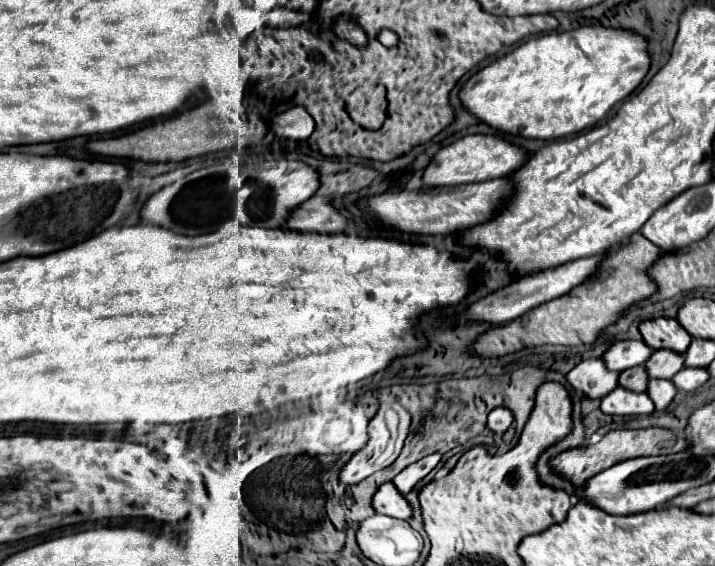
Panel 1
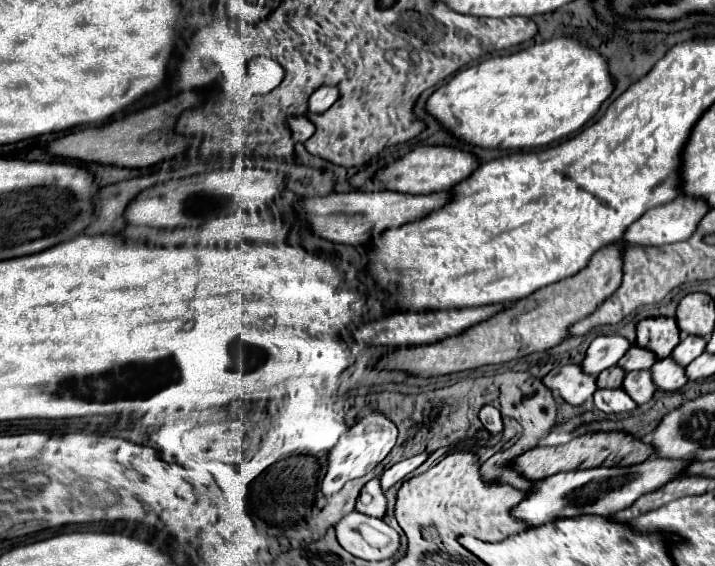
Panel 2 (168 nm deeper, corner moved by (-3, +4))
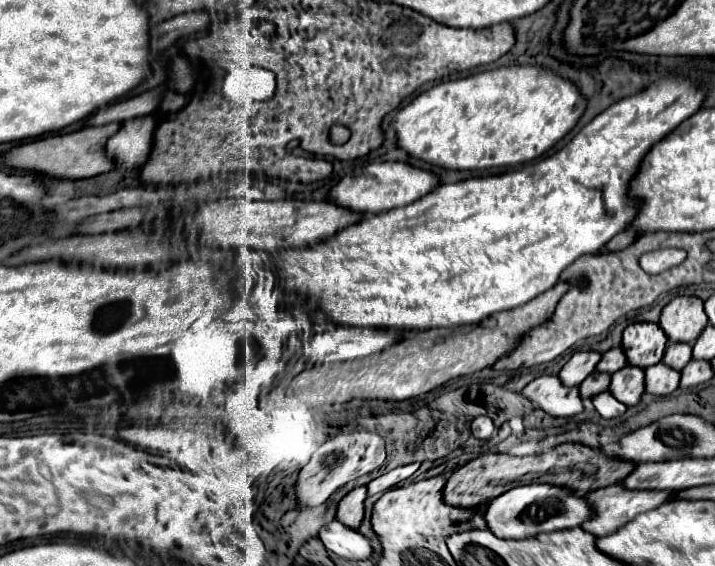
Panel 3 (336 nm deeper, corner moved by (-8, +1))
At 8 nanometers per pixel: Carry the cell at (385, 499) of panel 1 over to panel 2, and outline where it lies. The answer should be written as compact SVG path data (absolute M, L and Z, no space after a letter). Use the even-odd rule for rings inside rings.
M377 478L369 480L363 486L363 490L359 494L359 500L357 500L357 512L379 516L379 518L383 518L387 514L387 498L385 498L383 488L381 488Z

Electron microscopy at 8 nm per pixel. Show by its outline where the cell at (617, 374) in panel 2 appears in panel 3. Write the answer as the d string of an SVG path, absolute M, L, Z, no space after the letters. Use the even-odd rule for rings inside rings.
M592 373L588 375L582 383L580 383L580 397L582 399L588 399L588 397L594 397L602 391L608 389L608 381L610 381L610 375L608 373Z

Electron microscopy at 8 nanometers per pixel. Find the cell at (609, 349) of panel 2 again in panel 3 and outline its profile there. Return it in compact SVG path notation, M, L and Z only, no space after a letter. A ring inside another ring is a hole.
M578 351L578 353L574 353L570 357L570 361L558 373L562 385L566 385L566 387L580 385L594 371L598 359L600 359L600 353L596 353L596 351Z

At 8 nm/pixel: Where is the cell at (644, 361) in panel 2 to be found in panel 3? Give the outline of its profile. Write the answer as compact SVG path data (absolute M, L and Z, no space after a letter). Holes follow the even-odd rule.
M614 347L614 349L608 349L608 351L602 353L602 359L598 361L596 371L614 373L616 369L622 369L622 365L628 365L626 357L624 357L624 351L620 347Z

